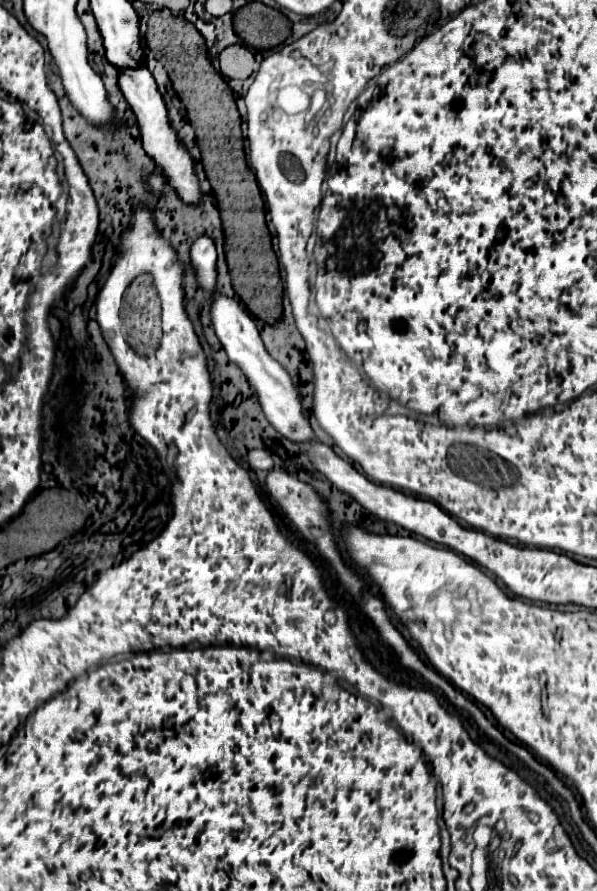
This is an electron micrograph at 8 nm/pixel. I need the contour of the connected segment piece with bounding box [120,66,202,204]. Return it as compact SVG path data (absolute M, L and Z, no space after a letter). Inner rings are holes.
M140 66L140 68L120 70L120 90L138 118L144 152L156 162L156 168L160 168L160 172L164 172L164 176L168 176L168 186L174 188L174 192L180 196L180 200L184 204L200 204L202 188L200 188L200 182L198 182L198 176L194 170L192 156L186 150L186 146L182 144L182 140L178 138L178 134L174 132L170 118L168 118L166 102L160 94L152 74L148 72L148 68Z

